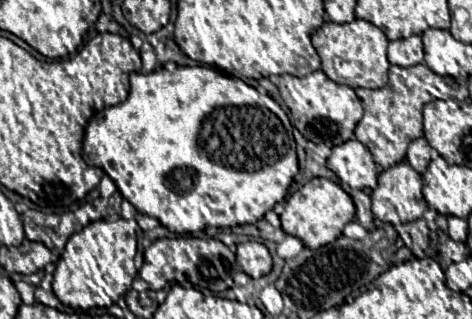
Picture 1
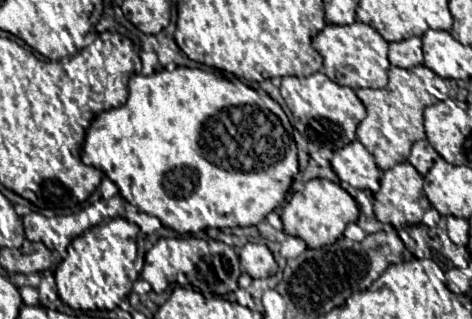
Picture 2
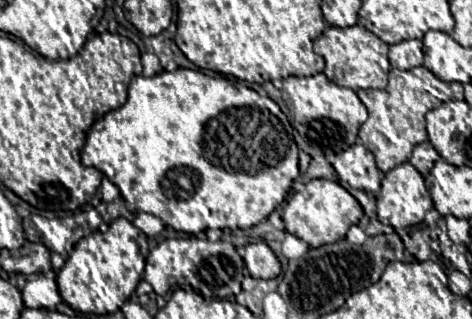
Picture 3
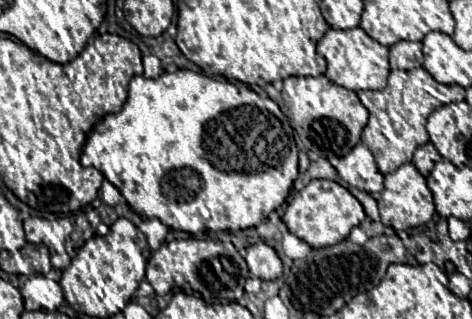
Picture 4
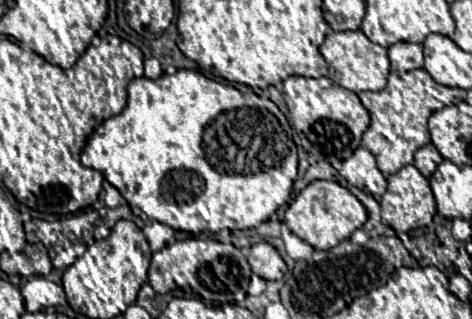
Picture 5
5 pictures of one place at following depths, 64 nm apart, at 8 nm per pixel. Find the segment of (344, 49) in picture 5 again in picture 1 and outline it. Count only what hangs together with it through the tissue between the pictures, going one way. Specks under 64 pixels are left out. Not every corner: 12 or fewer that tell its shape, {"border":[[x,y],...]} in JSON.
{"border":[[358,18],[326,22],[312,46],[330,80],[388,84],[388,38]]}

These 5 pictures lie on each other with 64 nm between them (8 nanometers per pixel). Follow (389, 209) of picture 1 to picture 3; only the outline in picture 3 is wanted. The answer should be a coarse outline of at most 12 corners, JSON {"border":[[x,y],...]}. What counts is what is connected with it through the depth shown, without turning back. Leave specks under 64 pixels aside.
{"border":[[410,162],[384,174],[378,220],[396,230],[434,208]]}

